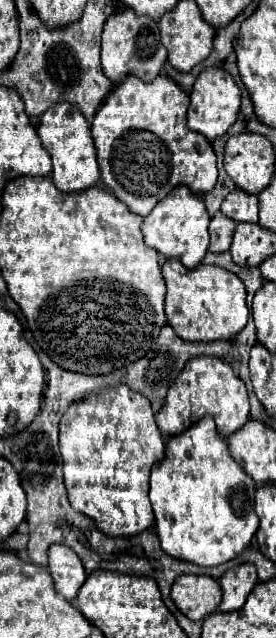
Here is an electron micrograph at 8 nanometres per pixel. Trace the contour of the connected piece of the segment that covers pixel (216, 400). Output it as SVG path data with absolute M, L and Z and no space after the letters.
M198 356L184 366L178 380L174 380L174 384L170 386L162 410L156 414L156 424L162 434L174 436L202 416L212 416L216 428L224 438L242 428L250 416L246 384L232 372L230 364L216 356Z

